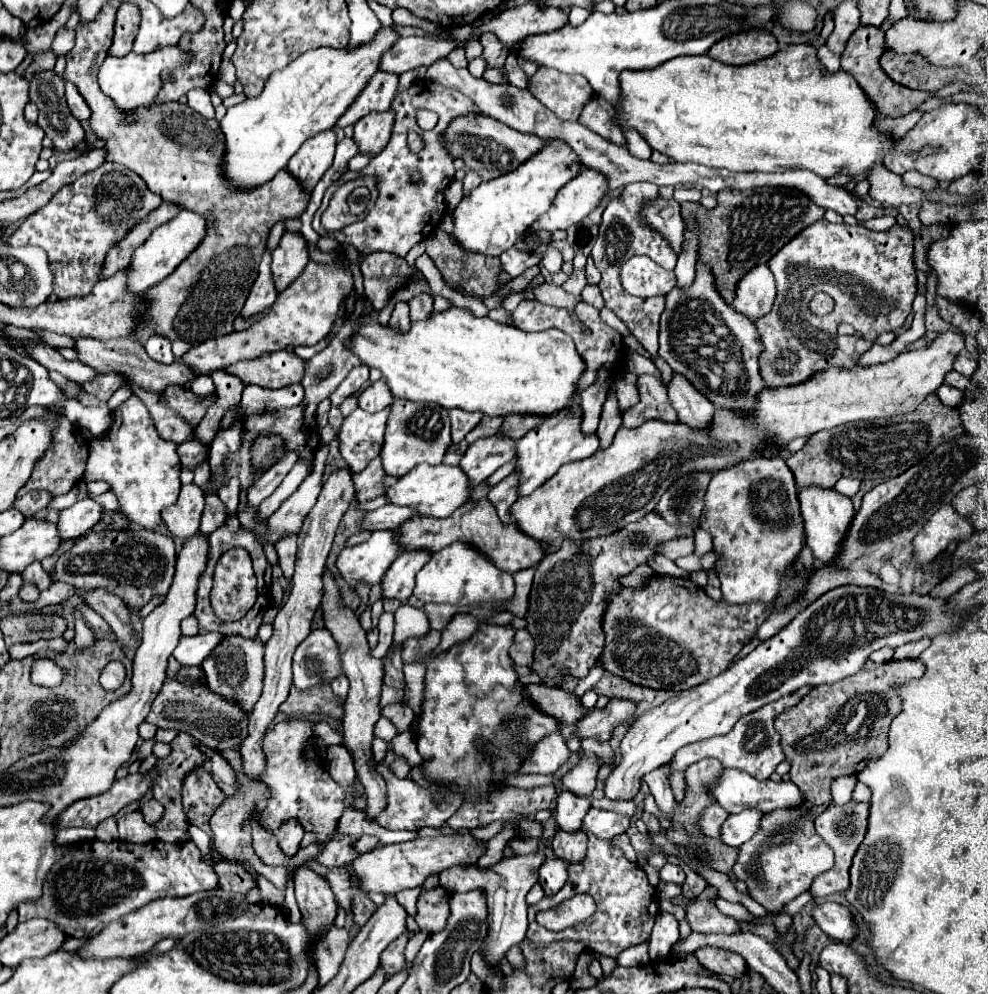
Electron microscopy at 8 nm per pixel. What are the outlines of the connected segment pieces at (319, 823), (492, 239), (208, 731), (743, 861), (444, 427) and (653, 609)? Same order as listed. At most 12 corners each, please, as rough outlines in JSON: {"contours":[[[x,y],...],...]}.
{"contours":[[[283,720],[261,742],[265,830],[297,820],[327,868],[357,858],[335,834],[345,790],[305,758],[311,720]],[[561,140],[453,210],[465,252],[499,256],[549,210],[579,160]],[[167,680],[147,722],[219,750],[249,716],[205,684]],[[805,802],[763,814],[731,870],[767,914],[831,866]],[[427,402],[391,404],[383,470],[441,464],[449,414]],[[689,578],[609,594],[597,664],[681,692],[725,672],[769,612]]]}

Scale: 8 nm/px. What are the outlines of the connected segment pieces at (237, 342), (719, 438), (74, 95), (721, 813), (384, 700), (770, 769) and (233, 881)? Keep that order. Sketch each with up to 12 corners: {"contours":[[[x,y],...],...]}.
{"contours":[[[347,258],[305,272],[263,318],[195,344],[197,374],[329,336],[353,292]],[[957,330],[869,368],[767,388],[711,434],[649,420],[511,506],[537,542],[585,542],[717,472],[857,420],[913,412]],[[65,82],[65,96],[71,114],[85,122],[91,110],[71,82]],[[717,804],[707,806],[697,822],[701,834],[719,838],[729,814]],[[383,686],[381,708],[402,702],[404,691]],[[787,694],[743,716],[725,736],[683,746],[673,772],[709,754],[767,780],[785,760],[773,722],[793,708]],[[219,862],[213,868],[219,887],[247,894],[255,880],[241,864]]]}

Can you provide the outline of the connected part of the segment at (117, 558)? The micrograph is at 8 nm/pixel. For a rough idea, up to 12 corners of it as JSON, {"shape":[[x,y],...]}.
{"shape":[[103,530],[79,538],[51,582],[105,588],[129,608],[167,594],[171,536]]}

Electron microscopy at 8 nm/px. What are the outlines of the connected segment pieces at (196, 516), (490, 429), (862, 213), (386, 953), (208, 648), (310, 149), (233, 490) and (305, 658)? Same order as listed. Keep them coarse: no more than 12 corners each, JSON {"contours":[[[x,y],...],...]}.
{"contours":[[[181,486],[179,500],[161,512],[175,538],[199,530],[203,490]],[[483,416],[465,440],[469,444],[479,438],[497,434],[503,418]],[[859,197],[858,221],[867,221],[884,215],[896,217],[895,208],[876,208]],[[405,933],[389,944],[380,956],[385,978],[406,967]],[[219,632],[181,636],[173,656],[181,666],[201,666],[217,648]],[[335,132],[309,138],[287,172],[313,192],[333,164]],[[239,480],[219,488],[219,498],[229,510],[239,506]],[[311,630],[293,656],[293,684],[309,690],[343,674],[339,644]]]}

